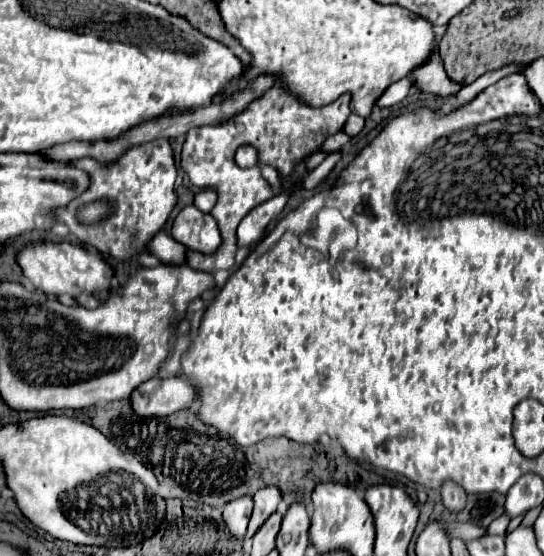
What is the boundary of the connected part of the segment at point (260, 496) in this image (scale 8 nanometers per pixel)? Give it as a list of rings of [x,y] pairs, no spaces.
[[[263,487],[253,495],[253,501],[255,501],[255,507],[249,521],[247,537],[251,537],[257,531],[259,523],[267,521],[267,517],[277,511],[277,505],[281,503],[281,491],[277,487]]]

